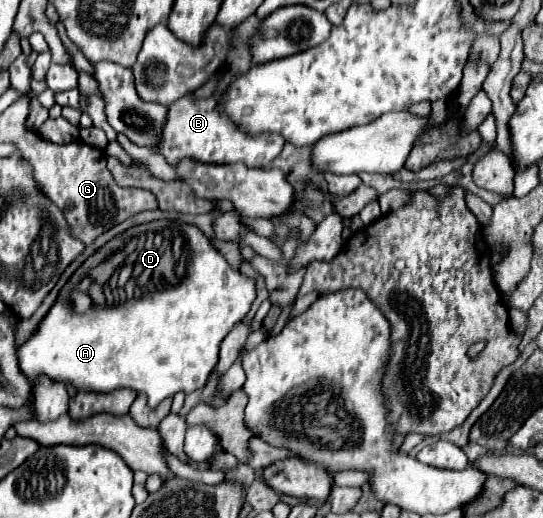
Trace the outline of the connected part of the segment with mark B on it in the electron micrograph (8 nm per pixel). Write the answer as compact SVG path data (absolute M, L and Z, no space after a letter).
M219 87L217 93L209 99L195 99L193 95L185 95L173 105L169 105L167 125L163 129L163 141L159 151L165 159L175 165L183 157L193 157L203 163L245 163L249 167L269 167L273 159L283 151L285 139L281 135L263 133L259 137L245 135L239 131L227 117L219 115L217 111L219 101Z

